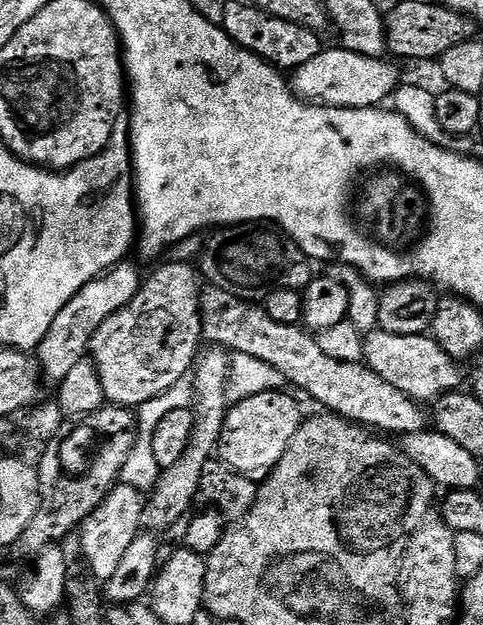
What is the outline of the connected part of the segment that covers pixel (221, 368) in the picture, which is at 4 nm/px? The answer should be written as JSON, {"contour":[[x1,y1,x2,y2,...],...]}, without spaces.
{"contour":[[219,346,205,348,195,360,190,381,194,388,192,439,189,440,184,454,180,455,172,466,159,472,158,481,147,496,145,509,141,513,143,530,161,533,172,523,176,523,176,520,187,516,191,512,190,507,195,499,198,499,201,492,203,468,217,452,220,435,223,433,226,410,230,406,226,389,229,385,231,364,229,352]]}

